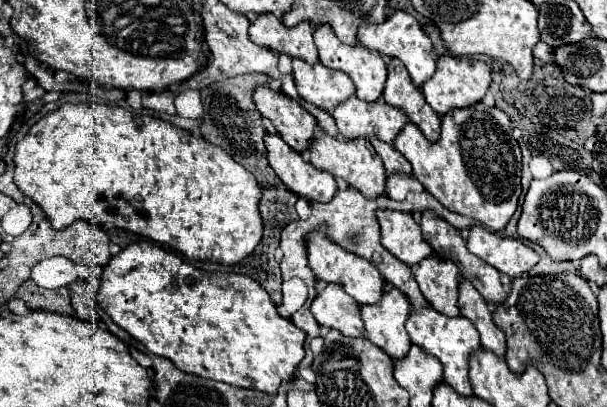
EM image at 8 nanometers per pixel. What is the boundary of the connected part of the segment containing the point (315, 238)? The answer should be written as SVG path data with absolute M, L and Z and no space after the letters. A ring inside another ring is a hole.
M318 225L314 231L310 231L308 235L308 243L306 243L306 251L308 251L308 265L314 271L314 275L326 283L338 283L342 285L342 289L352 295L360 305L364 303L378 303L380 293L384 289L384 279L378 273L378 269L362 257L356 257L354 253L346 251L344 247L340 247L338 243L334 243L328 235L326 235L326 225Z

